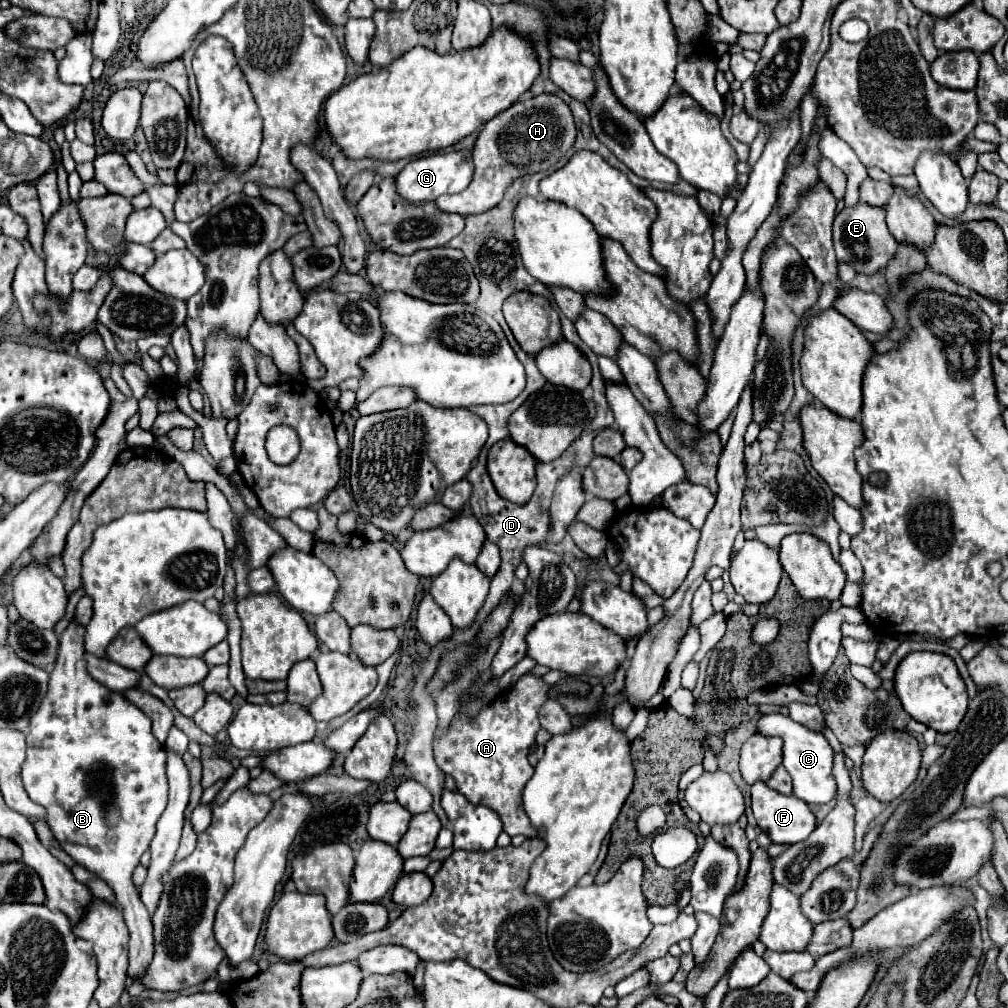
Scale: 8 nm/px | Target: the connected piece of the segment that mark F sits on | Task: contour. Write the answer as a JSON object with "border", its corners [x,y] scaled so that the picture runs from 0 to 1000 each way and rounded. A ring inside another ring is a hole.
{"border":[[[749,776],[745,780],[745,802],[747,802],[747,810],[751,813],[751,819],[769,837],[791,837],[791,835],[797,835],[811,819],[809,808],[803,804],[803,800],[797,794],[793,794],[789,790],[777,790],[777,788],[773,790],[759,776]]]}

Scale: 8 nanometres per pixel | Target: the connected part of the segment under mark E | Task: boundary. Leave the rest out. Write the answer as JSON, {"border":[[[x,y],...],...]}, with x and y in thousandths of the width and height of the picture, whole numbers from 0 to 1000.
{"border":[[[850,200],[846,206],[836,206],[826,218],[826,242],[832,258],[842,260],[848,270],[870,270],[880,264],[890,248],[890,238],[880,228],[876,206],[862,204],[860,200]]]}

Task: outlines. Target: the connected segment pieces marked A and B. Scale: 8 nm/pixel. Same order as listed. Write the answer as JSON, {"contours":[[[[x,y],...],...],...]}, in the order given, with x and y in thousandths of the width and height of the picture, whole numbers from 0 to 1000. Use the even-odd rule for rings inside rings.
{"contours":[[[[521,669],[505,687],[501,687],[501,690],[493,690],[471,710],[457,706],[451,708],[445,722],[430,734],[434,760],[451,772],[453,784],[469,798],[491,804],[499,816],[499,824],[506,830],[533,829],[533,823],[519,804],[517,786],[529,770],[529,760],[525,760],[523,748],[527,738],[531,738],[531,728],[535,726],[533,704],[543,694],[543,687],[545,681],[541,677],[535,677],[529,669]]],[[[68,617],[66,625],[59,633],[59,649],[51,665],[49,685],[29,714],[27,752],[21,760],[21,774],[29,792],[45,802],[47,817],[59,839],[63,839],[63,843],[76,857],[96,867],[112,881],[114,893],[122,905],[130,929],[126,966],[136,970],[142,966],[142,962],[146,962],[146,954],[150,954],[152,919],[130,869],[138,857],[138,851],[148,841],[154,829],[154,817],[166,800],[166,746],[150,726],[150,712],[146,712],[134,698],[122,692],[122,688],[106,685],[102,679],[94,677],[86,665],[82,665],[82,649],[82,621]],[[108,806],[118,806],[118,813],[114,817],[106,817],[104,810]]]]}

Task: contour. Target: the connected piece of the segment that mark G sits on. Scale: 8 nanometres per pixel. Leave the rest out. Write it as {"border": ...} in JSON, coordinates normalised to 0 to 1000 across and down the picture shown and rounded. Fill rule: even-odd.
{"border":[[[457,149],[457,151],[434,151],[434,153],[424,153],[418,157],[408,159],[392,177],[392,187],[398,196],[404,200],[416,202],[416,200],[428,200],[434,198],[439,192],[453,192],[463,187],[463,181],[467,181],[467,151]]]}

